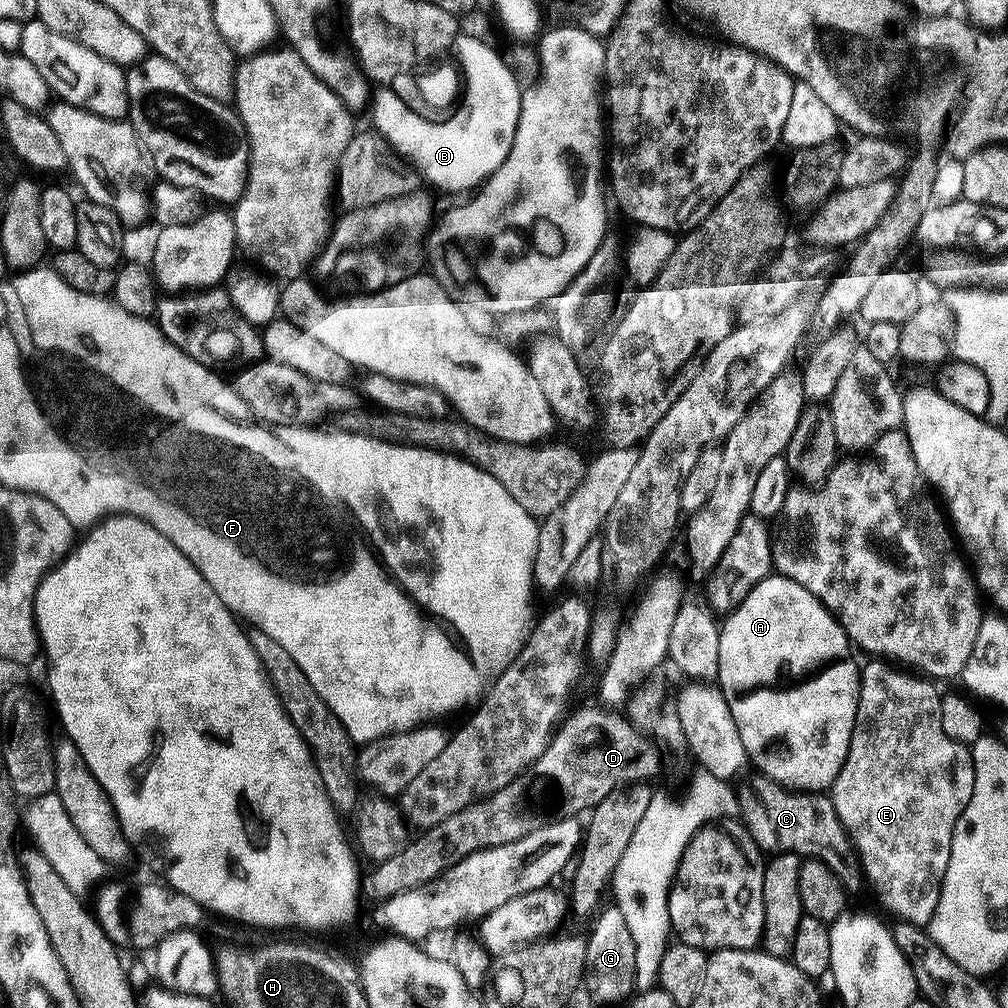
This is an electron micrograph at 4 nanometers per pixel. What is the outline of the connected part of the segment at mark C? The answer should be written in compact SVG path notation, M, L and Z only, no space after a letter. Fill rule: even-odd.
M760 778L757 784L745 786L740 808L744 811L742 820L749 834L765 853L794 852L801 858L821 860L838 874L849 893L855 894L859 890L862 865L852 839L832 805L831 795L789 790L772 780Z

